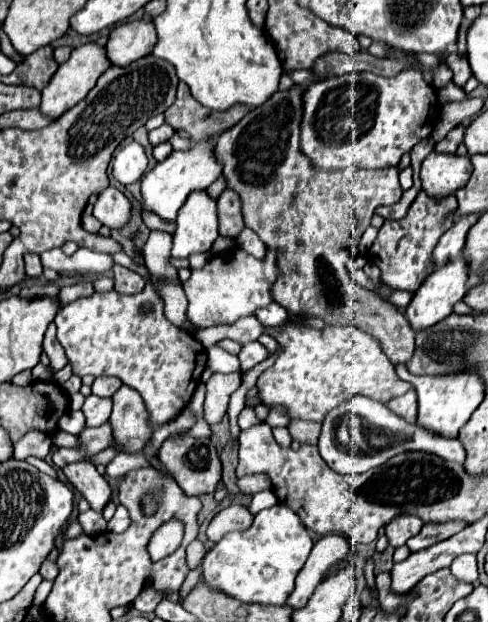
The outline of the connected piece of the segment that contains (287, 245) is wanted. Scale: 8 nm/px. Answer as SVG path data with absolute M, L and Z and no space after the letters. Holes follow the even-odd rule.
M294 85L294 87L288 89L288 91L278 91L278 93L274 93L274 97L270 97L264 105L258 105L258 107L250 109L234 127L230 127L230 129L226 129L224 133L218 135L218 139L216 139L216 157L224 163L224 171L222 171L222 173L224 173L226 179L228 179L228 187L230 187L230 189L236 189L236 193L242 197L242 215L244 215L246 227L254 229L254 231L258 233L258 237L264 241L264 245L268 245L268 247L278 247L278 249L284 251L284 253L278 257L278 259L280 259L278 265L280 265L280 269L282 269L282 277L278 277L278 281L276 281L274 287L272 287L274 301L280 303L280 305L286 305L286 309L288 309L290 313L298 315L298 317L320 317L326 325L352 325L352 327L358 327L358 329L370 333L374 339L380 341L382 351L384 351L386 357L392 361L392 365L406 365L406 361L410 361L410 357L412 357L412 353L414 353L414 331L412 331L412 327L408 325L408 319L402 315L402 311L400 311L394 303L382 299L374 289L370 291L370 289L366 289L366 287L358 287L358 285L352 281L352 277L350 277L350 273L348 273L348 269L346 269L346 263L352 259L352 255L354 255L354 251L356 251L356 247L358 247L358 241L360 241L362 231L366 231L366 227L370 225L370 219L372 219L374 209L376 209L378 205L392 205L392 203L396 203L396 201L402 197L402 187L400 187L400 183L398 183L398 173L400 173L400 171L398 171L398 167L390 167L390 169L340 169L340 171L334 171L334 173L322 173L322 169L314 169L314 165L310 165L310 159L308 159L308 157L302 153L302 149L300 149L300 121L302 121L302 93L304 93L304 91L306 91L304 85ZM308 289L312 289L312 295L310 295L310 297L306 297L306 291L308 291Z

